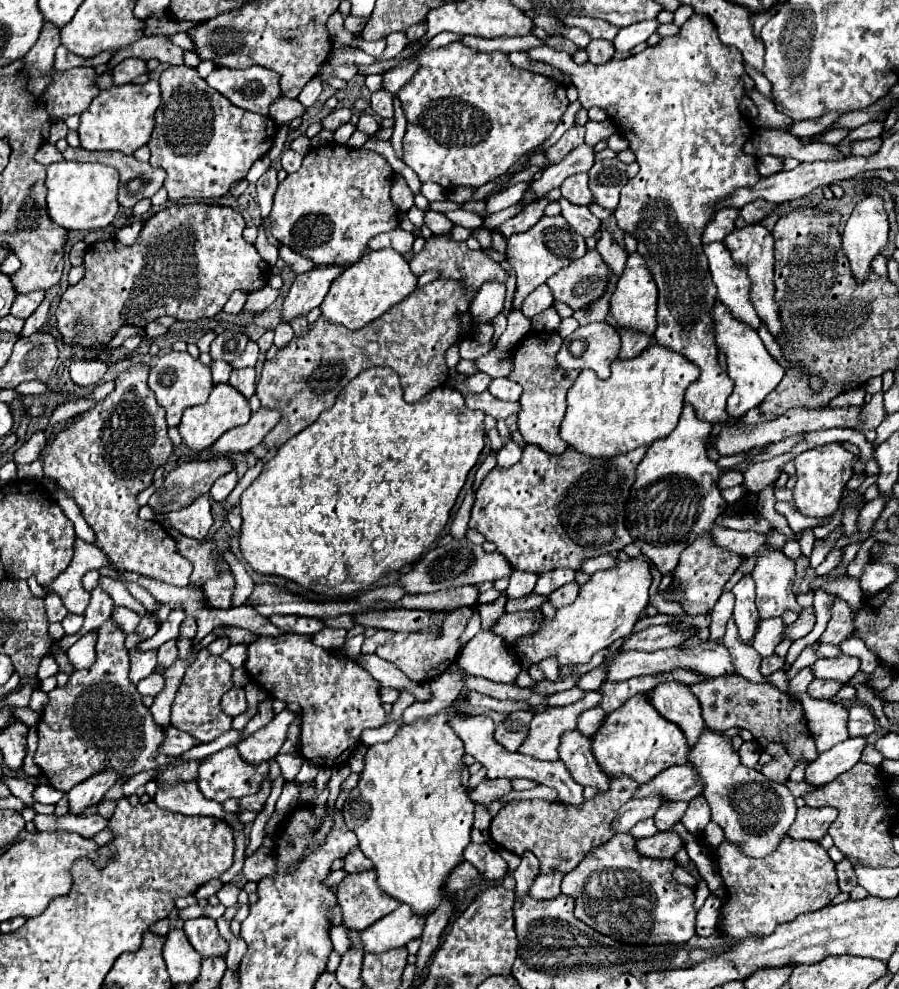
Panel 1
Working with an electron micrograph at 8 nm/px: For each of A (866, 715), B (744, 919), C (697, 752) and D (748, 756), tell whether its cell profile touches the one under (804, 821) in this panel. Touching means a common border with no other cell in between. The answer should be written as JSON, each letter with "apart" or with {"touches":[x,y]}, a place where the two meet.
{"A":"apart","B":{"touches":[801,839]},"C":{"touches":[792,821]},"D":"apart"}

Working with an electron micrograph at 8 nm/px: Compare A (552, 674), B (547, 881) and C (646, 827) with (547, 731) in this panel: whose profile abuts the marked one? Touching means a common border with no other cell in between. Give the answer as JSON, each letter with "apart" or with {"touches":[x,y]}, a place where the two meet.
{"A":"apart","B":"apart","C":"apart"}

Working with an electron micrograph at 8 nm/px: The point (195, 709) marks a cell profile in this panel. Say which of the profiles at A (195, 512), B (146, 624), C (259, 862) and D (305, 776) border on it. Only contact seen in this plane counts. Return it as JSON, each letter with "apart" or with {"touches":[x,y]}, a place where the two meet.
{"A":"apart","B":"apart","C":"apart","D":"apart"}

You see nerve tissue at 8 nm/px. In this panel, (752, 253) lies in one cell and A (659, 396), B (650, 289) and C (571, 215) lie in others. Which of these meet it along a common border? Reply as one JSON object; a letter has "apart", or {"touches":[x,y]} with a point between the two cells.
{"A":"apart","B":"apart","C":"apart"}

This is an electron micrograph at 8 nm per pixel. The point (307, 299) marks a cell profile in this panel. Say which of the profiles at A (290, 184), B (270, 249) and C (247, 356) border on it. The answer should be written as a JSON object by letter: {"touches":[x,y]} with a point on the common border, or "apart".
{"A":{"touches":[331,264]},"B":"apart","C":"apart"}

